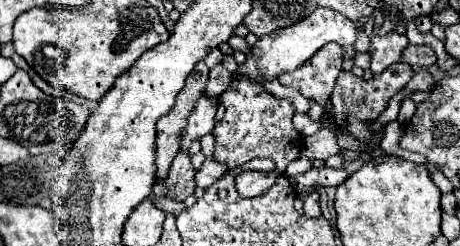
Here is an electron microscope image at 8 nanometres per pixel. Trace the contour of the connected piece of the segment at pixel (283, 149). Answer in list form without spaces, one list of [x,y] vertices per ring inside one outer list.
[[[246,75],[236,77],[230,87],[220,95],[220,103],[226,107],[224,119],[214,127],[216,133],[216,161],[228,165],[228,169],[240,167],[254,157],[270,157],[276,163],[276,171],[284,173],[286,165],[300,155],[300,135],[292,125],[294,105],[286,99],[276,99],[262,85],[252,83]]]

